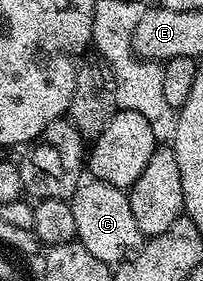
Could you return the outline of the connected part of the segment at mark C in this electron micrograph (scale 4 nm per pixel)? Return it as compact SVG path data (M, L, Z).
M84 180L69 198L73 220L77 223L75 236L97 259L108 263L122 263L142 246L145 238L141 227L133 220L130 196L124 190L104 181Z

